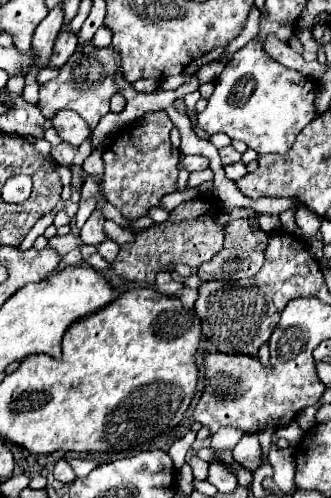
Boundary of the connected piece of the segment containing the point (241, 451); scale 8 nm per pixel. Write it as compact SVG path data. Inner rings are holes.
M244 434L242 440L236 444L232 456L244 468L256 470L260 466L260 456L262 456L260 446L258 446L258 436L256 434Z

